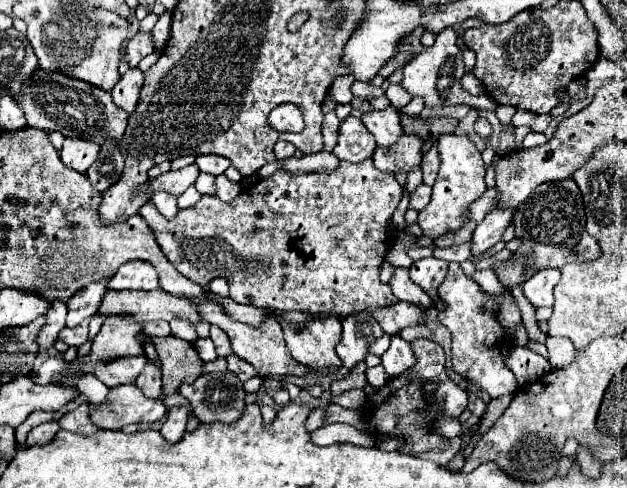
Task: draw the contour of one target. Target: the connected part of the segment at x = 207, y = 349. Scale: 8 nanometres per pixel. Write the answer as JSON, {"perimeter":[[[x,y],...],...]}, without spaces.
{"perimeter":[[[198,338],[194,346],[203,361],[209,362],[217,358],[215,346],[210,338]]]}

